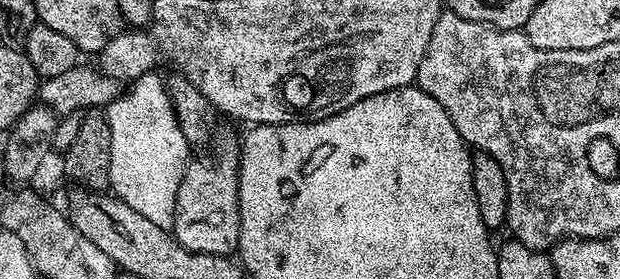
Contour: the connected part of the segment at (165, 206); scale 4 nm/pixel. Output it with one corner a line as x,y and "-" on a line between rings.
151,69
144,71
138,79
134,80
134,82
128,86
131,87
128,91
126,88
126,90
117,96
113,102
108,103
105,108
107,124
109,125
109,133
111,134
111,160
109,161
109,177
111,178
110,190
113,192
115,198
123,199
137,213
141,213
141,217
145,217
147,220
153,221
153,225
161,225
162,227
170,228
175,222
175,198
177,197
177,189
183,180
183,169
189,162
189,154
187,155
189,144
186,137
181,133
181,125
175,116
175,110
171,104
171,98
167,95
164,78
154,75
155,73
156,72

